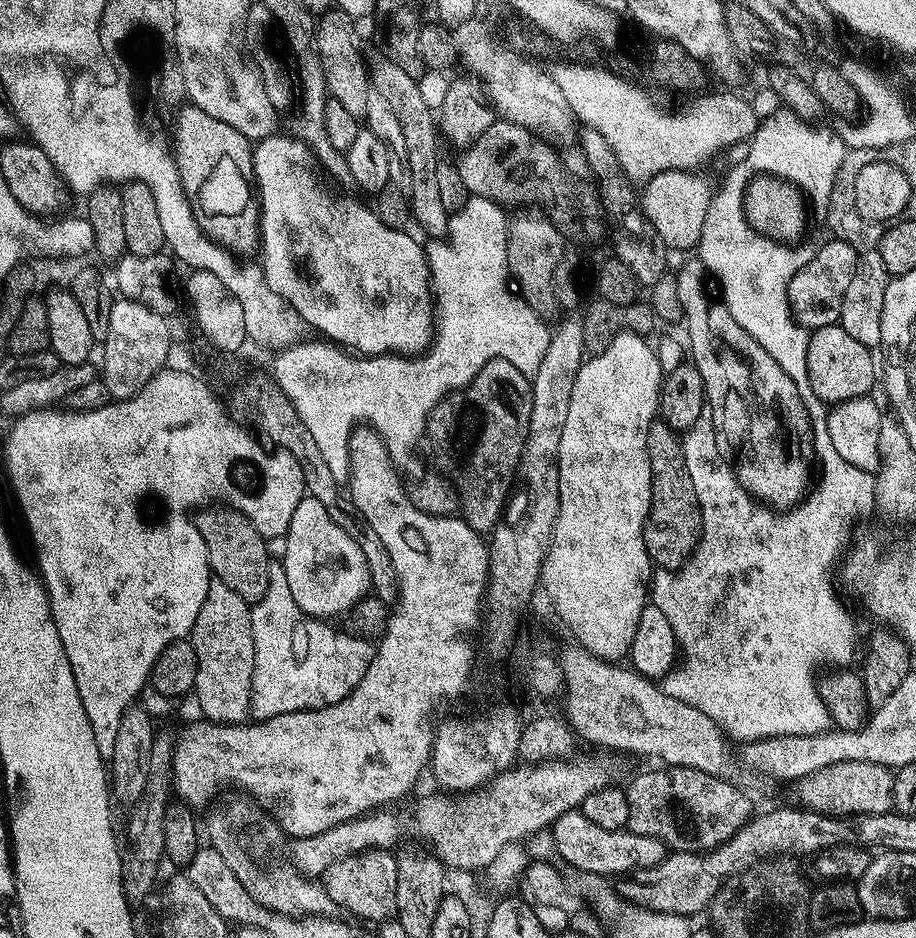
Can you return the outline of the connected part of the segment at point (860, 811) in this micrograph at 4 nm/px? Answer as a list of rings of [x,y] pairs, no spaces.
[[[834,762],[834,766],[822,766],[814,774],[795,781],[799,807],[809,812],[820,812],[823,816],[837,818],[859,818],[861,816],[883,816],[893,811],[893,769],[883,768],[874,762]]]

